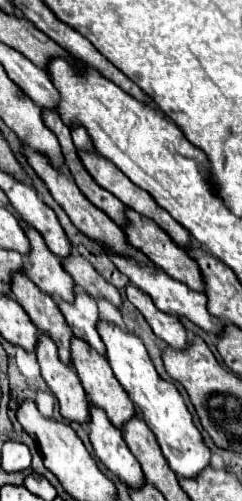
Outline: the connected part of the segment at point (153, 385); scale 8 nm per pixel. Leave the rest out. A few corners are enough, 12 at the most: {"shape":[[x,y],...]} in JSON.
{"shape":[[98,322],[108,362],[142,410],[170,468],[210,464],[178,388],[160,378],[140,338]]}

